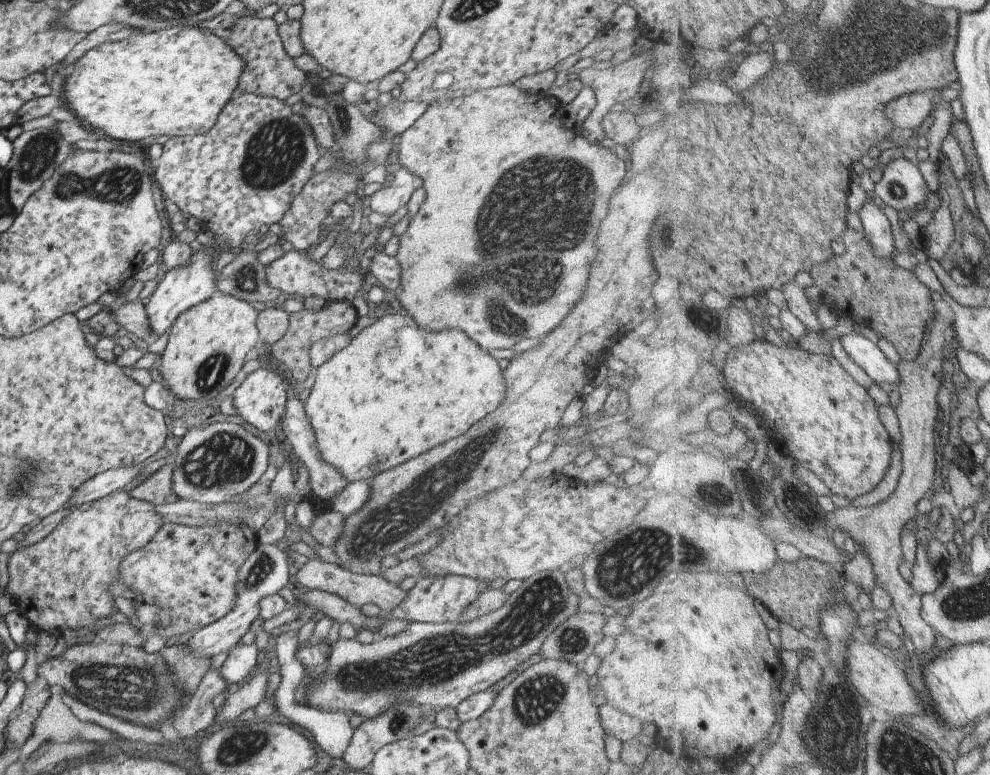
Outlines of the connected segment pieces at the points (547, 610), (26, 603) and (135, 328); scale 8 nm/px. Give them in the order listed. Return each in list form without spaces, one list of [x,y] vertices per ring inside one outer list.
[[[561,571],[535,573],[497,610],[471,621],[438,625],[410,622],[397,634],[366,645],[355,638],[338,638],[325,665],[300,686],[304,692],[300,702],[320,711],[343,711],[367,719],[378,717],[396,703],[423,707],[433,715],[443,708],[455,708],[464,698],[489,690],[529,656],[538,654],[551,631],[580,610],[585,596],[573,594],[563,575]]]
[[[122,489],[111,492],[111,494],[103,495],[101,498],[94,500],[93,502],[82,504],[81,506],[73,508],[69,511],[60,521],[53,527],[53,530],[43,537],[43,540],[28,546],[27,548],[15,551],[7,559],[7,584],[5,584],[6,590],[11,593],[11,597],[14,599],[16,611],[24,618],[26,618],[29,624],[35,624],[41,631],[47,631],[52,633],[60,633],[64,628],[81,628],[86,627],[88,629],[108,621],[109,612],[116,611],[113,607],[111,600],[113,597],[109,596],[107,592],[107,585],[111,582],[115,584],[118,582],[118,564],[123,558],[124,554],[143,546],[151,537],[152,534],[163,524],[163,520],[160,516],[154,513],[153,506],[148,502],[137,500],[133,498],[128,492]]]
[[[140,300],[126,303],[117,301],[110,309],[119,327],[123,326],[127,332],[131,332],[139,339],[145,340],[147,336],[150,336],[144,306]]]

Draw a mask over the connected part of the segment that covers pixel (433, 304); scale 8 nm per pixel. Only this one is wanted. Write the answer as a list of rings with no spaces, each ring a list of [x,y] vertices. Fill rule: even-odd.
[[[503,85],[475,91],[466,97],[437,99],[429,103],[419,118],[416,118],[400,134],[397,162],[401,168],[422,178],[422,187],[425,190],[426,198],[417,212],[413,214],[406,230],[399,238],[397,253],[394,256],[400,268],[400,281],[395,292],[395,299],[401,312],[411,317],[421,330],[423,328],[439,331],[443,329],[460,330],[483,351],[507,350],[521,339],[523,342],[531,342],[531,338],[541,338],[550,333],[561,322],[561,318],[567,314],[567,310],[577,302],[577,298],[581,296],[585,282],[587,282],[589,264],[595,258],[595,234],[599,234],[599,222],[603,222],[603,218],[607,218],[607,210],[611,206],[609,202],[613,202],[613,194],[615,194],[615,190],[619,190],[619,182],[623,180],[625,170],[623,170],[621,159],[615,158],[609,149],[596,142],[588,143],[578,131],[565,127],[563,112],[565,112],[564,107],[558,103],[551,103],[544,93],[530,94],[520,91],[512,85]],[[511,138],[513,138],[513,172],[511,172]],[[573,148],[579,148],[579,172],[577,172],[577,166],[569,168],[569,164],[567,166],[561,164],[563,160],[569,162],[569,150],[573,152]],[[473,234],[477,234],[477,238],[479,238],[481,254],[489,256],[489,258],[483,258],[475,250]],[[483,242],[487,244],[487,248],[481,248]]]

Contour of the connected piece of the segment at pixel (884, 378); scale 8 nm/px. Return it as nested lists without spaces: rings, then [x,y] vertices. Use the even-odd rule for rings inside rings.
[[[856,333],[839,337],[840,344],[855,362],[875,383],[895,384],[898,389],[901,375],[897,363],[891,362],[878,343]]]

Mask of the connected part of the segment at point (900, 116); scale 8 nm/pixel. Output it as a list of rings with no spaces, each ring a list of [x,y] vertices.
[[[903,94],[899,99],[887,102],[883,112],[894,128],[910,128],[915,131],[929,116],[934,100],[937,100],[936,94]]]

